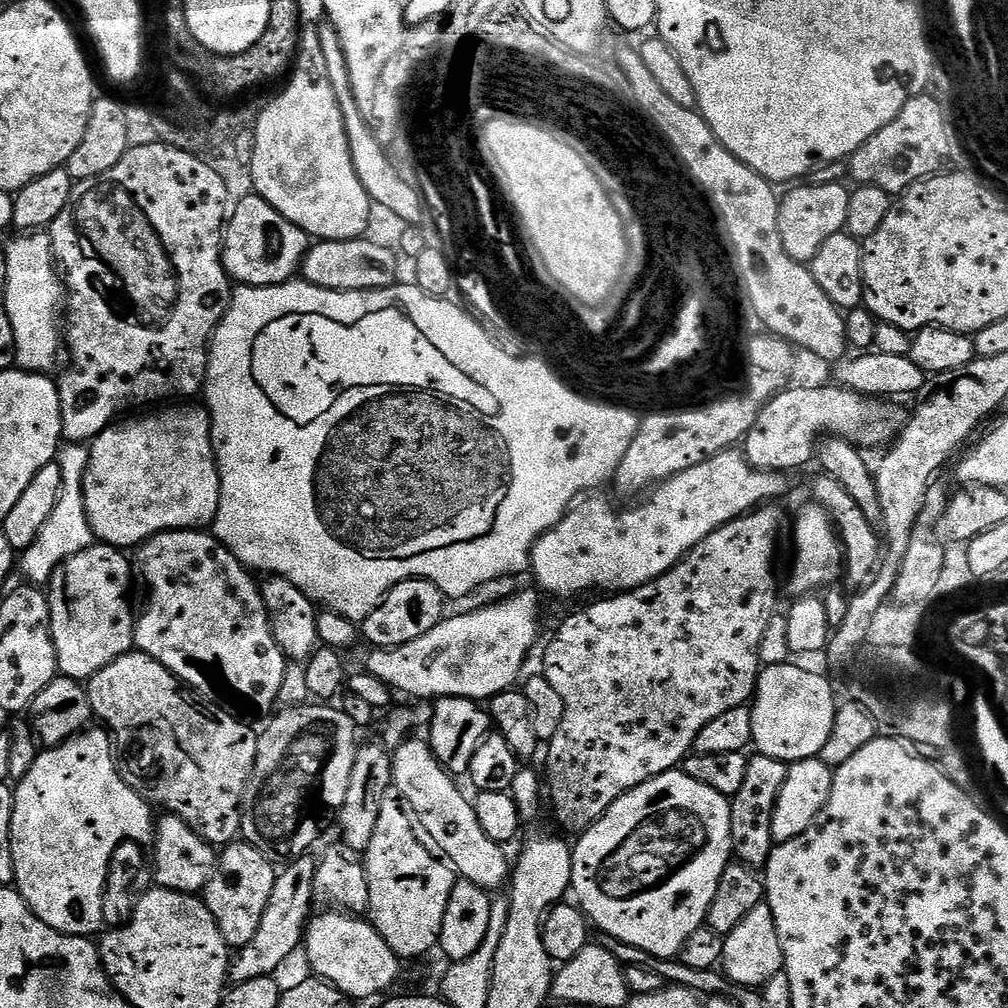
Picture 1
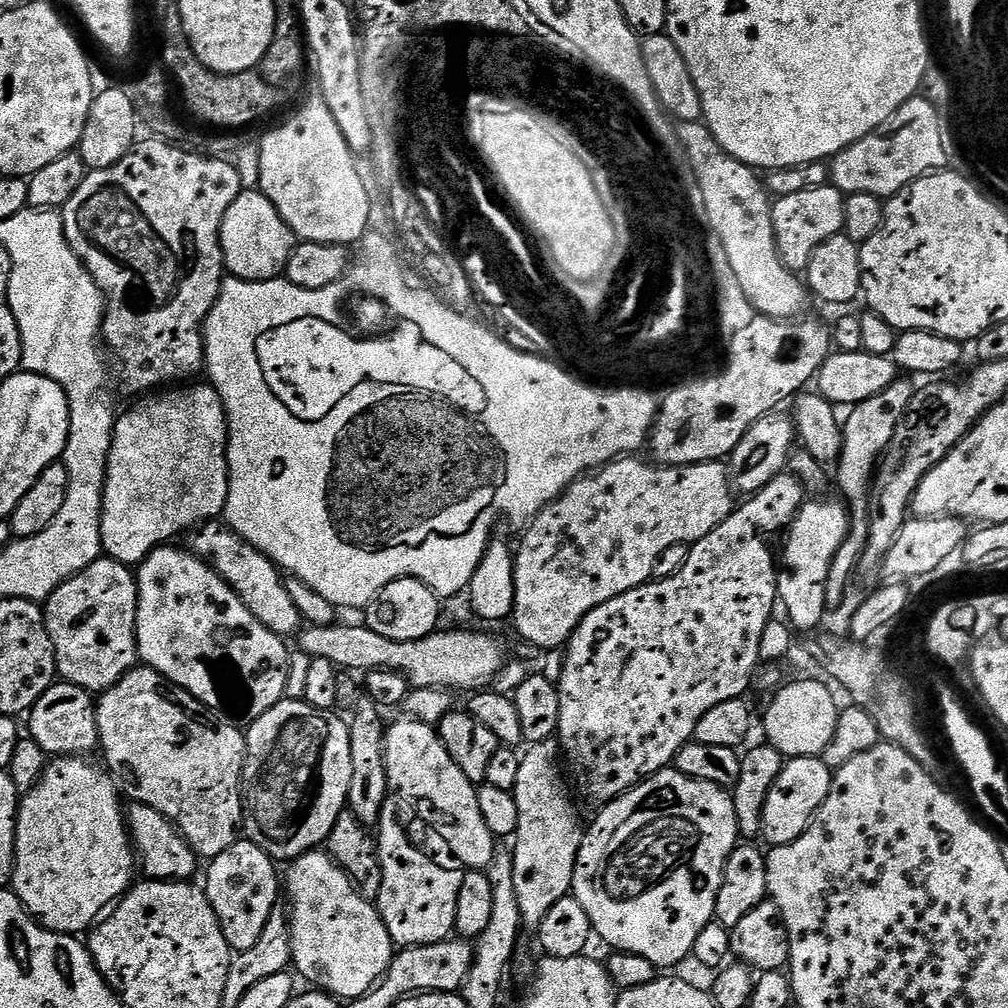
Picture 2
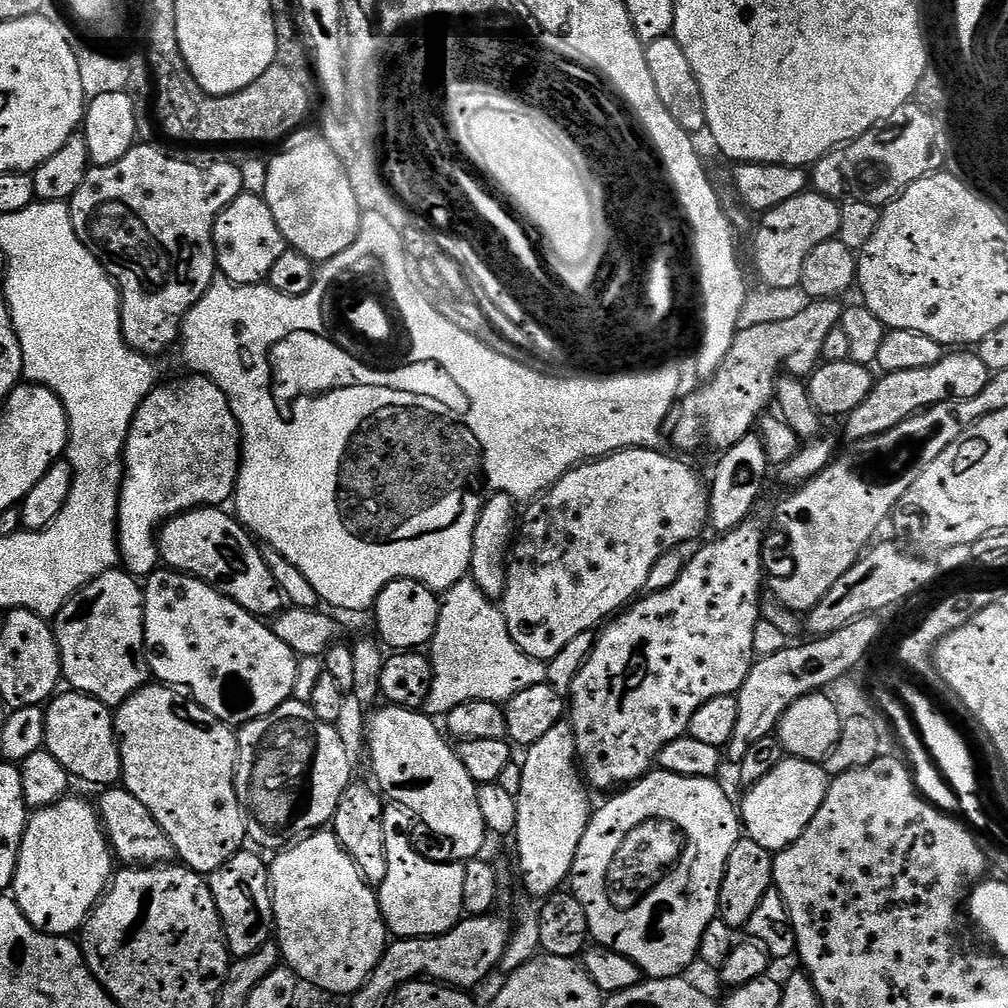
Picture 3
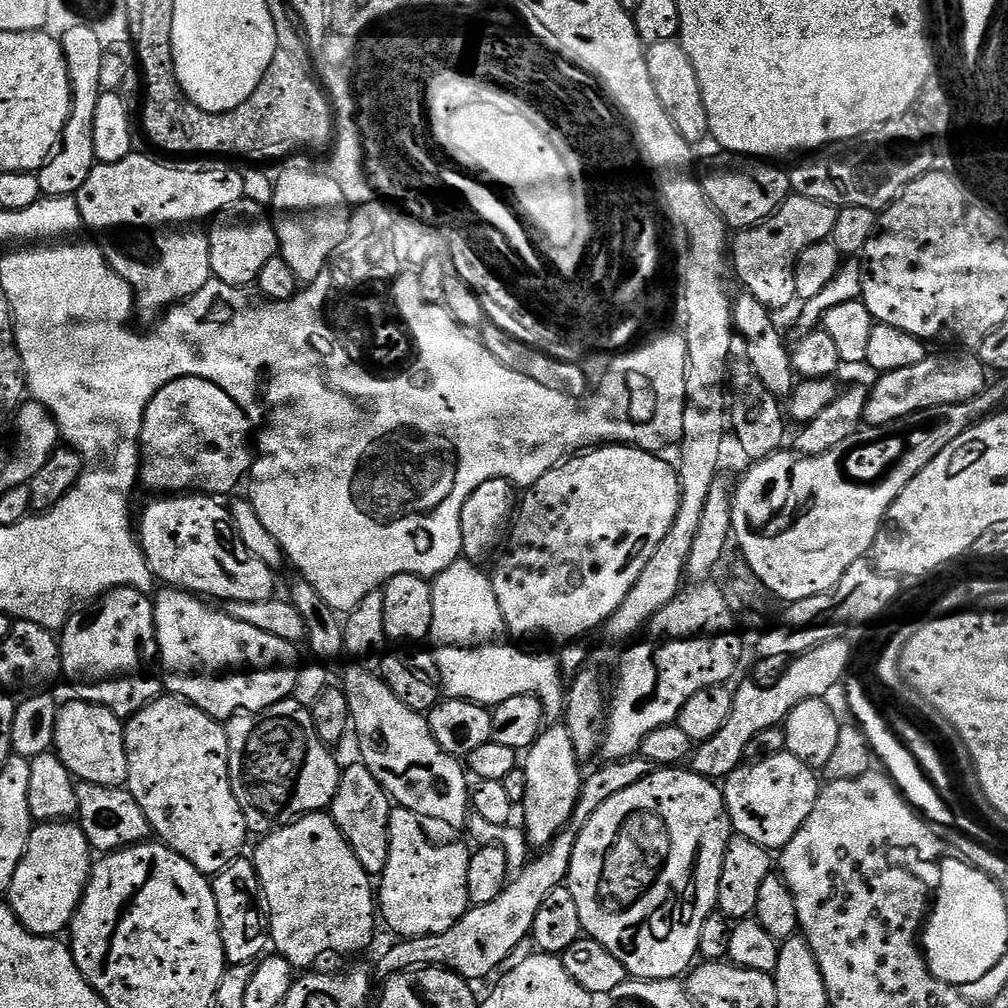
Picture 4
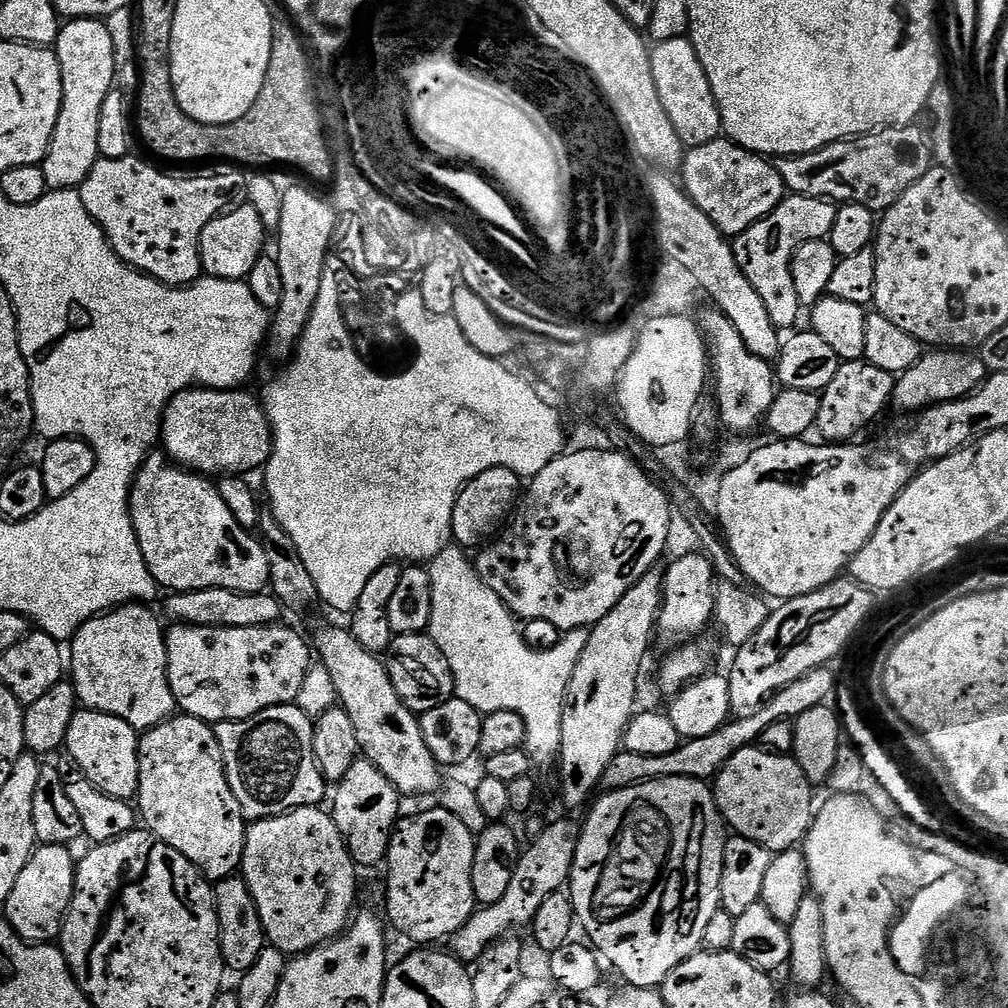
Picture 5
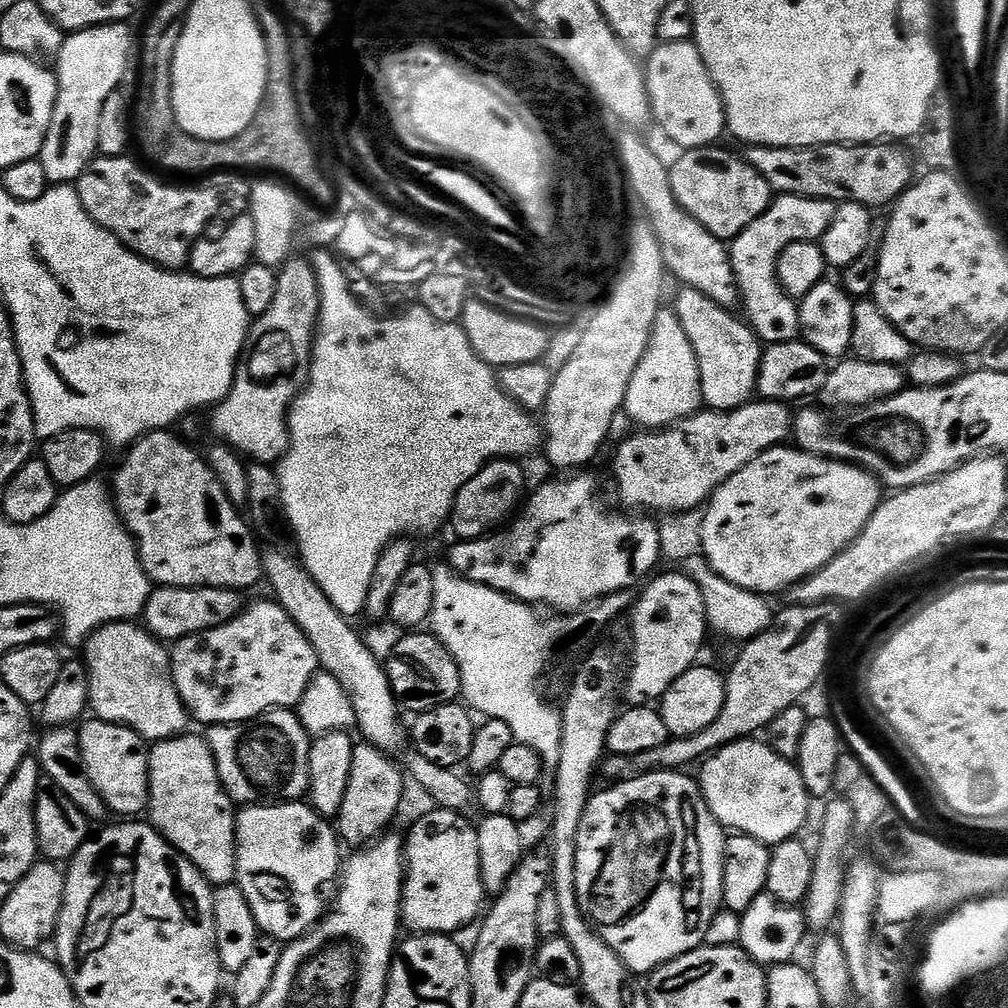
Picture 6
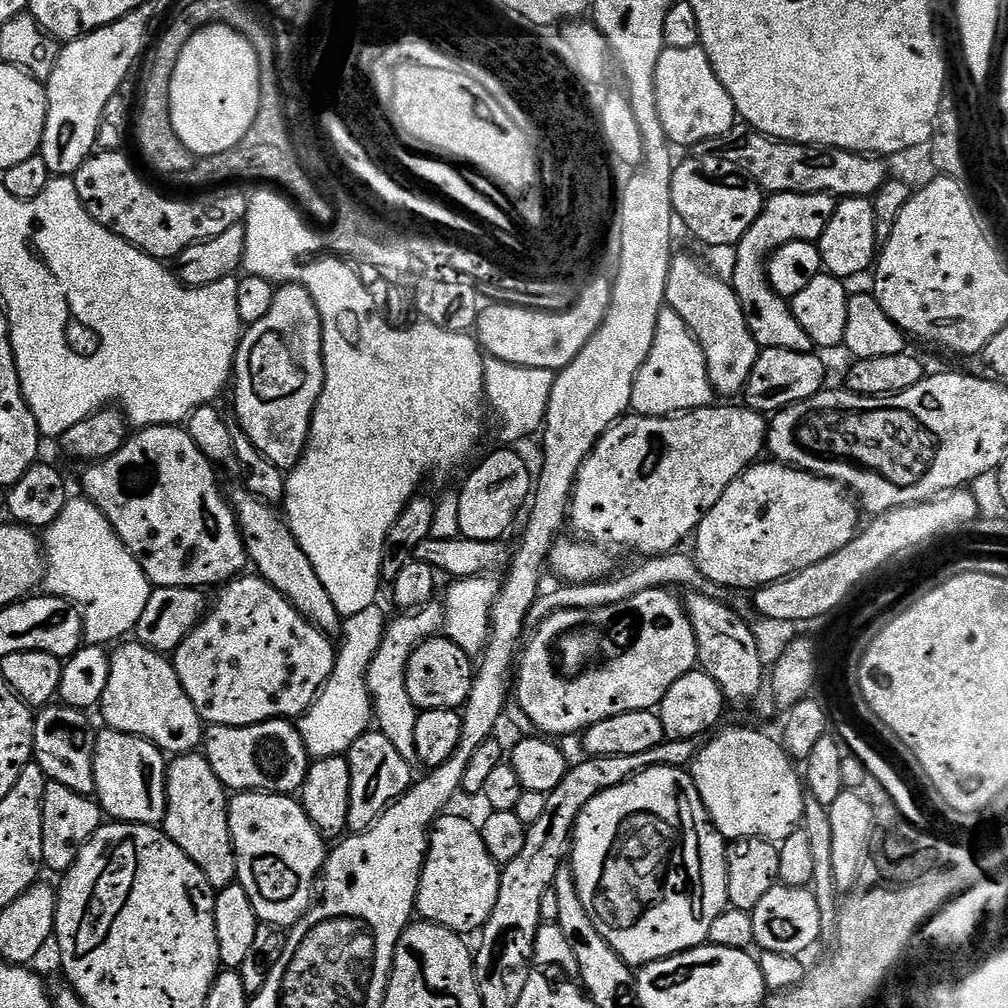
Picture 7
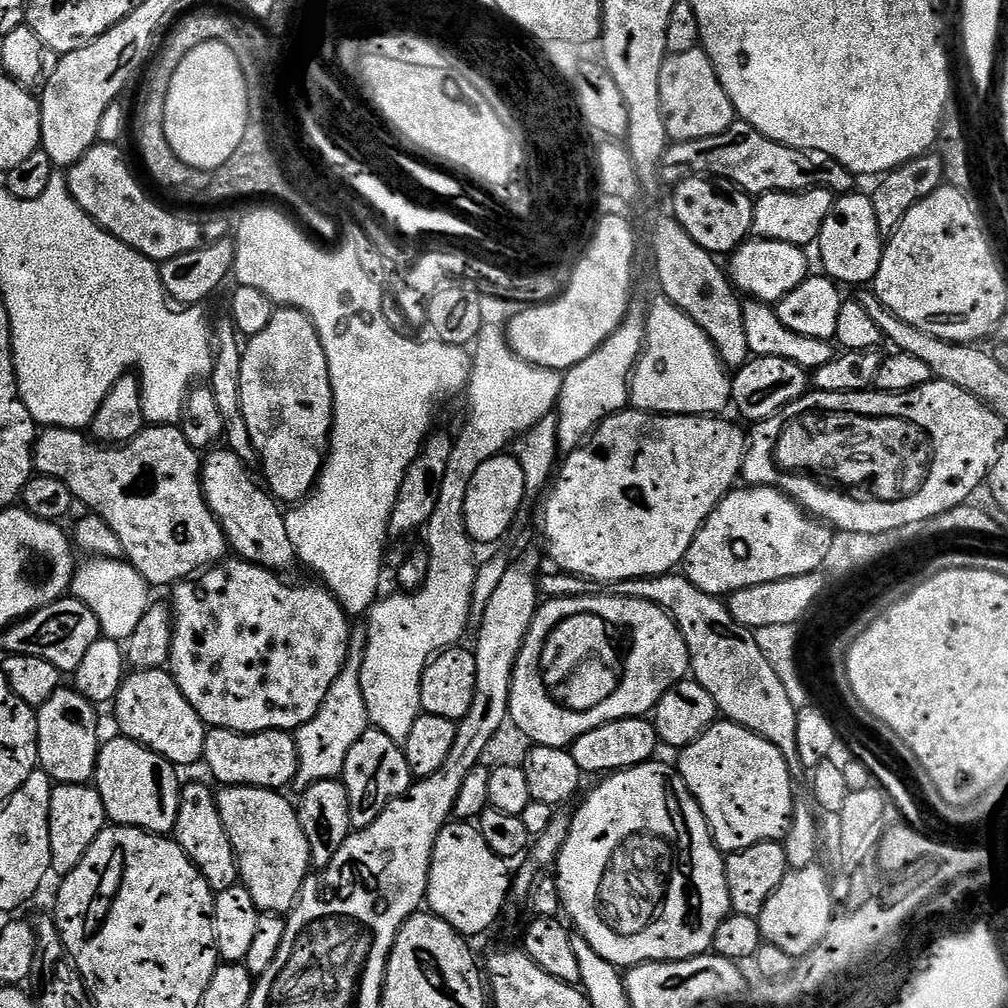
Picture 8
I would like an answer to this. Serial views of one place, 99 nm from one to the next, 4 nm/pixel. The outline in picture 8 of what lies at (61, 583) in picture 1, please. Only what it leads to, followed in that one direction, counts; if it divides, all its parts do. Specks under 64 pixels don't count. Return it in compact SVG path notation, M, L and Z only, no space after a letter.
M142 668L127 673L114 701L119 735L146 745L152 752L177 766L200 764L204 754L204 719L186 702L171 671Z

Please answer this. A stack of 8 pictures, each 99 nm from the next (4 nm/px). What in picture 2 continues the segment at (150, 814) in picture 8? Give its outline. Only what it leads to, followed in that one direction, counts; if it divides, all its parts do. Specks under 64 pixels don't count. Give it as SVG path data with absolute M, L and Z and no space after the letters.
M67 682L52 684L46 690L46 694L42 694L42 698L38 698L32 711L27 713L27 720L27 735L34 742L38 742L38 746L42 746L42 750L48 753L49 757L84 758L89 755L87 752L97 751L100 735L96 721L96 700L93 693L87 692L84 688Z

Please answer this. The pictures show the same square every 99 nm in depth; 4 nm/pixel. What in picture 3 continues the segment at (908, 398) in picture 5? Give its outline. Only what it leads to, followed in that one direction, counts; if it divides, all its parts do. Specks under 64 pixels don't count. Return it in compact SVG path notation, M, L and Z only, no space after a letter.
M972 350L953 352L956 353L947 353L926 370L889 372L879 377L870 394L845 417L846 440L856 443L867 437L880 435L917 412L947 400L969 400L989 387L992 373L982 362L979 353Z

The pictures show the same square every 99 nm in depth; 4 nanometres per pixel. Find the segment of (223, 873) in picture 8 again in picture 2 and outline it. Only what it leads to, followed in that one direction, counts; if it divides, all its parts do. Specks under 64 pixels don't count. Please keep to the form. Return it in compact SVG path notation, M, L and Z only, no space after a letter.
M147 666L132 668L117 684L107 688L105 692L99 693L96 700L96 721L98 722L98 734L100 735L99 747L102 752L104 748L104 760L108 763L106 765L107 771L114 777L115 783L119 785L123 795L129 801L150 806L154 810L158 810L158 814L162 814L165 818L171 820L180 829L180 833L184 835L185 842L196 851L197 857L200 858L204 858L204 856L205 858L211 858L222 854L222 850L230 850L230 846L236 843L241 835L244 823L244 802L240 799L240 776L244 772L246 736L231 719L225 718L223 720L220 716L223 715L217 714L202 702L198 702L185 688L171 684L162 674L158 674L153 668Z

